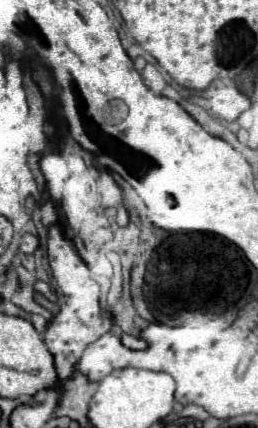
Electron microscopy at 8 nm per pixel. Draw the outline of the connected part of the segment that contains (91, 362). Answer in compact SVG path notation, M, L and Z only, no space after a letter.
M106 332L84 350L78 366L82 374L92 382L98 382L116 368L132 366L152 370L152 354L150 350L130 350L120 342L120 338Z

